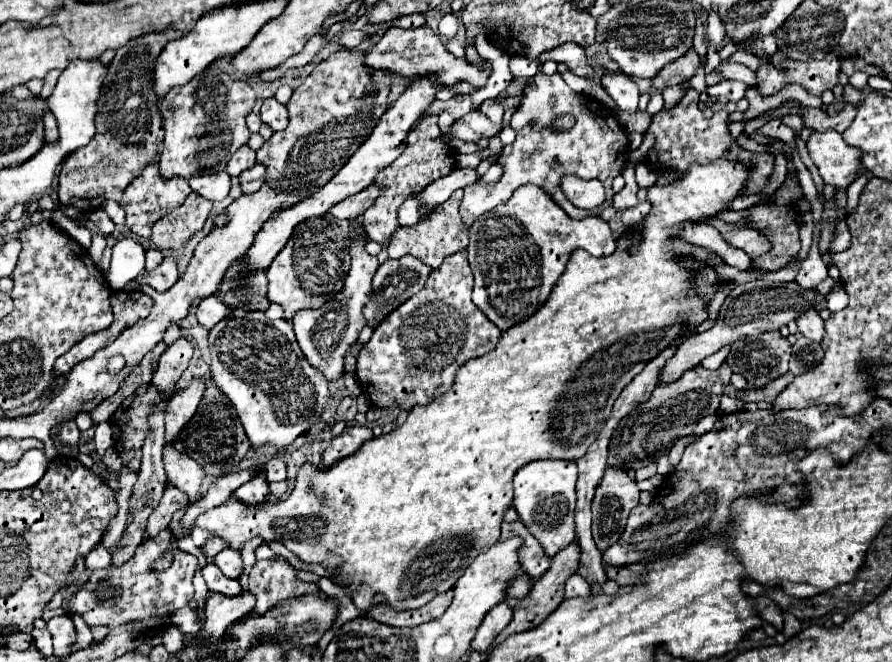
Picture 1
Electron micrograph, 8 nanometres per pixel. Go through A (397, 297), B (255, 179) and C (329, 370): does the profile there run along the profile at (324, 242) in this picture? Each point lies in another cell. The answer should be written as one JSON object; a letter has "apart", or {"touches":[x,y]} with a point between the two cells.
{"A":"apart","B":"apart","C":{"touches":[334,293]}}

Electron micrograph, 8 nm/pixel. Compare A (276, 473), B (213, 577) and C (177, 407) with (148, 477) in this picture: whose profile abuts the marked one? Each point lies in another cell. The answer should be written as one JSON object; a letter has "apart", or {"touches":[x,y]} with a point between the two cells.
{"A":"apart","B":"apart","C":{"touches":[163,425]}}

